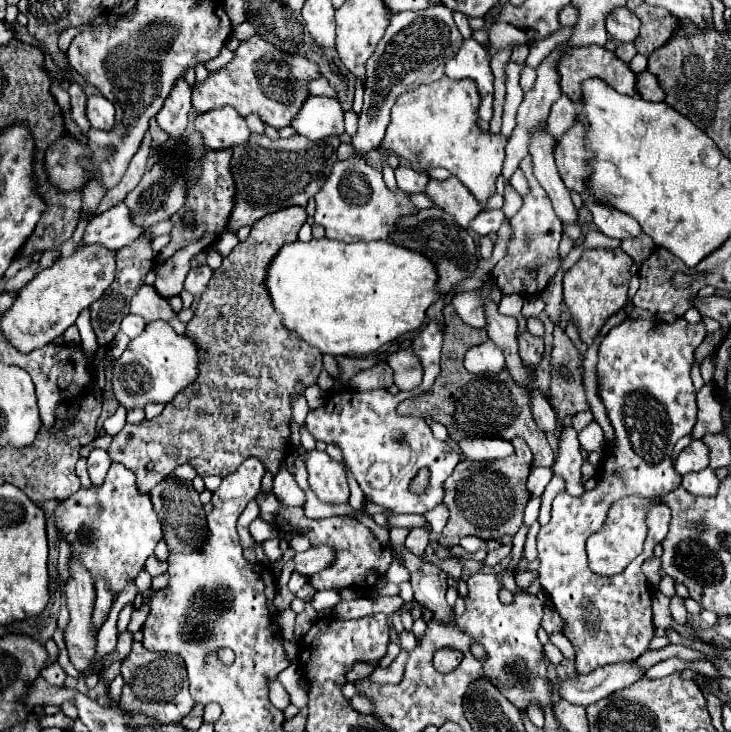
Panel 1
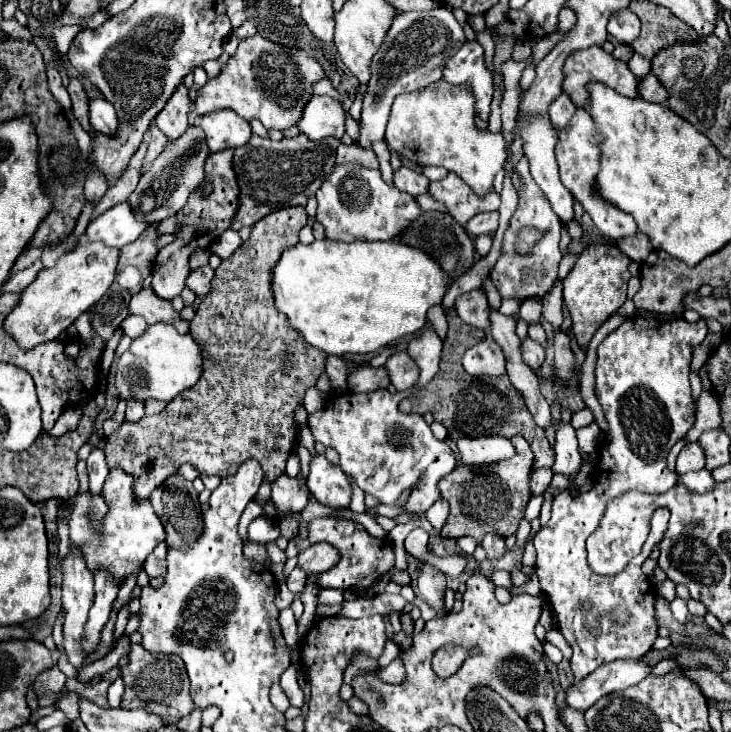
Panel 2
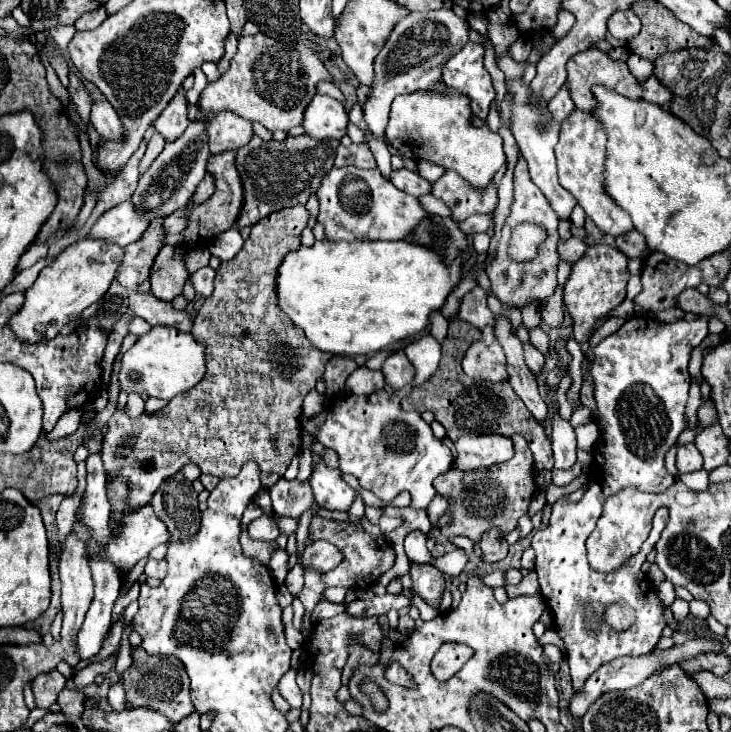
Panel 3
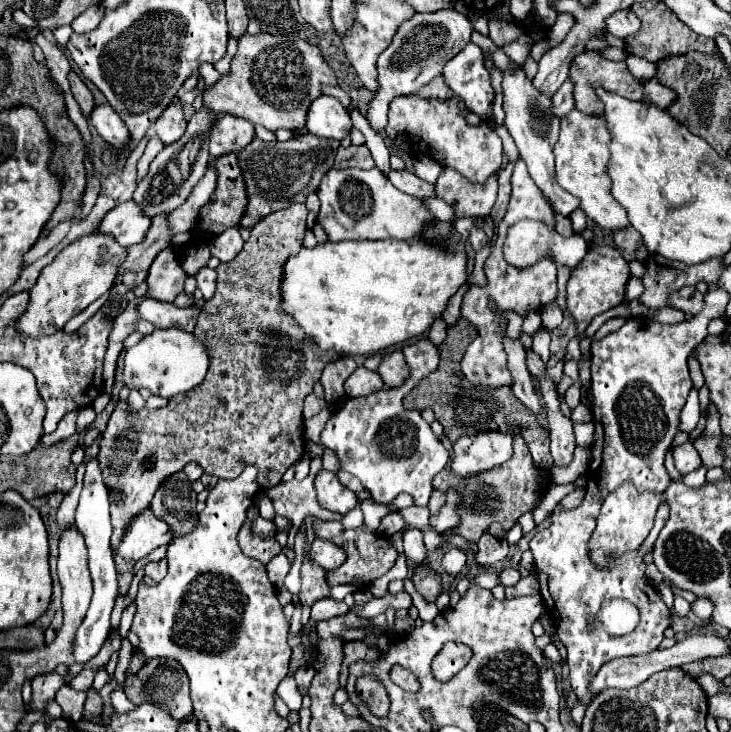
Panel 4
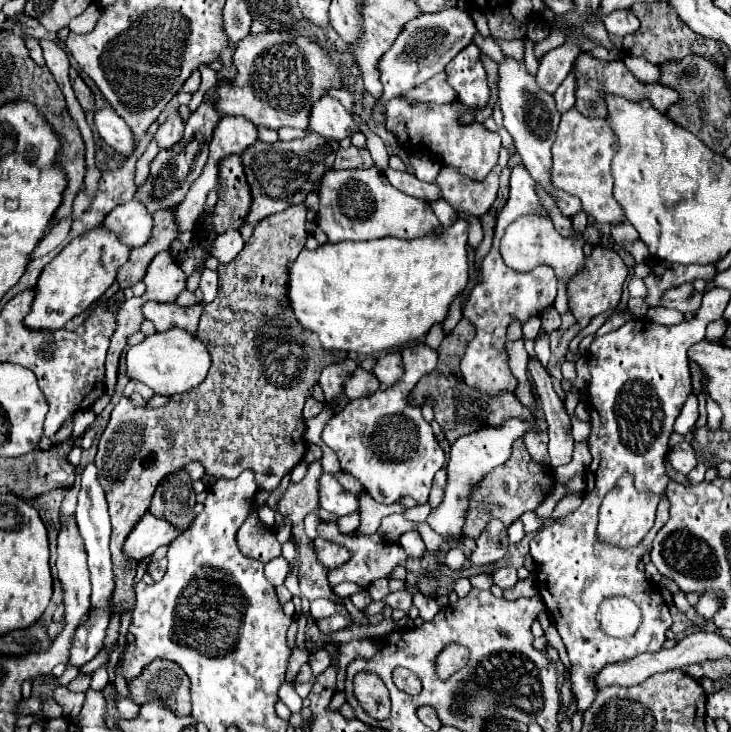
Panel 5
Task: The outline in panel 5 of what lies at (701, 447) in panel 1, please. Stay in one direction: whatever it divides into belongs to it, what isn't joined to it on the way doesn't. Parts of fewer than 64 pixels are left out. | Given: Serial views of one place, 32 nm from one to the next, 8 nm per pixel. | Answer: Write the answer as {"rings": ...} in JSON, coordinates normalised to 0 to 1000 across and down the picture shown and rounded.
{"rings":[[[933,604],[933,607],[922,609],[922,612],[917,612],[914,623],[917,623],[919,637],[927,645],[933,645],[933,648],[941,648],[944,642],[949,642],[952,639],[952,631],[955,631],[952,628],[952,617],[949,617],[949,612],[947,612],[944,604]]]}

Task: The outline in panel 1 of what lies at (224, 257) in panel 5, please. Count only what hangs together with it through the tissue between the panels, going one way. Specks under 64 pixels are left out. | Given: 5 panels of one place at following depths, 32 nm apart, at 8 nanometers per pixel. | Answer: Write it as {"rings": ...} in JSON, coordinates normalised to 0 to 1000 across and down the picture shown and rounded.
{"rings":[[[306,317],[306,320],[298,325],[295,339],[298,339],[298,344],[301,344],[304,350],[312,350],[323,333],[326,333],[323,320],[320,320],[320,317]]]}

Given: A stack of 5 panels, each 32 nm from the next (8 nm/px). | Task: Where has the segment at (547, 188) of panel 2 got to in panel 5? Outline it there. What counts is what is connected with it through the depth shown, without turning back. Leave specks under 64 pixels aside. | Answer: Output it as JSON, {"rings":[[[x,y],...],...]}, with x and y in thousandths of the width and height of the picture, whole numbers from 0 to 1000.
{"rings":[[[692,79],[689,87],[684,87],[681,93],[684,98],[684,148],[689,153],[689,175],[698,180],[698,186],[703,189],[706,205],[720,227],[720,232],[725,235],[725,240],[731,243],[733,251],[739,251],[761,276],[763,287],[781,298],[793,288],[798,288],[793,272],[769,262],[766,257],[758,257],[758,251],[752,249],[752,230],[755,230],[755,197],[761,191],[761,175],[766,169],[766,156],[761,153],[758,145],[758,134],[750,126],[741,126],[733,112],[731,104],[725,104],[717,93],[714,85],[706,85],[700,79]]]}

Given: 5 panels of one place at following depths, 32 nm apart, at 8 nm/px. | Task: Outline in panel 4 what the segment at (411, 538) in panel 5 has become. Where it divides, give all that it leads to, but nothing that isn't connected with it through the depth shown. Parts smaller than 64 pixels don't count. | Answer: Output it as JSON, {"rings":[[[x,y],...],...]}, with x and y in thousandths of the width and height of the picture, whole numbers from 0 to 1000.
{"rings":[[[575,724],[553,727],[553,754],[555,754],[555,762],[569,768],[569,770],[577,770],[585,762],[580,735],[577,735]]]}

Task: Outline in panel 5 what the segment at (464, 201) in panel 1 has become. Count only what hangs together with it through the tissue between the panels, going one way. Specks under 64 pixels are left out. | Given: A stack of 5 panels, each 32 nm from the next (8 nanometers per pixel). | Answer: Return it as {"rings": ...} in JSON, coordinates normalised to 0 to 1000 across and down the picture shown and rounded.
{"rings":[[[605,227],[596,251],[602,257],[605,270],[627,292],[643,292],[657,298],[668,292],[670,281],[679,273],[681,240],[684,240],[684,230],[676,230],[676,235],[670,235],[662,249],[648,249],[640,246],[635,238],[624,235],[624,230]]]}

